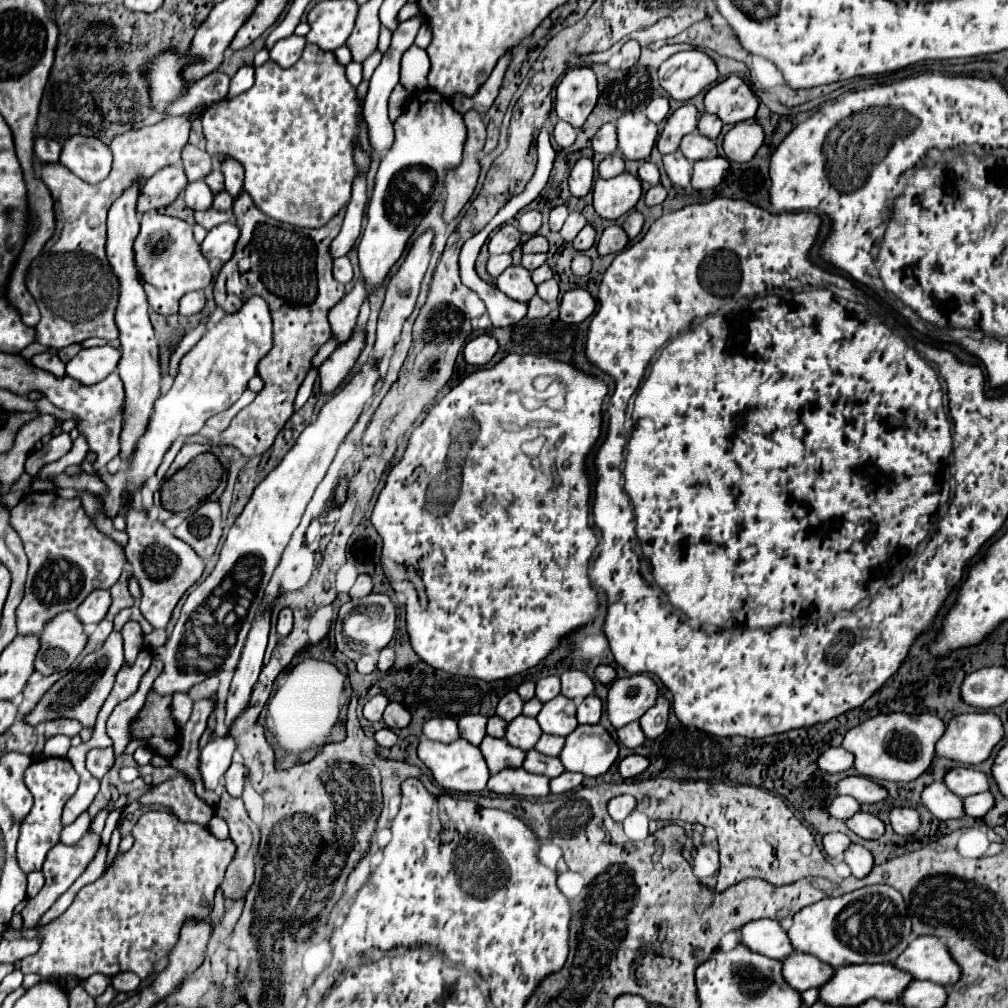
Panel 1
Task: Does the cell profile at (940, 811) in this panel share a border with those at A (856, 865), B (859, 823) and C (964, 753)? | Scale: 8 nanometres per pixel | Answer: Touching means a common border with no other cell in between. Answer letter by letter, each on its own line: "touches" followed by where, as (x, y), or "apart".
A: apart
B: apart
C: apart

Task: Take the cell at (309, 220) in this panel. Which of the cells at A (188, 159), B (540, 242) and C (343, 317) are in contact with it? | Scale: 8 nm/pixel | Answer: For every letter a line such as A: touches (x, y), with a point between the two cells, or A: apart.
A: touches (207, 152)
B: apart
C: apart

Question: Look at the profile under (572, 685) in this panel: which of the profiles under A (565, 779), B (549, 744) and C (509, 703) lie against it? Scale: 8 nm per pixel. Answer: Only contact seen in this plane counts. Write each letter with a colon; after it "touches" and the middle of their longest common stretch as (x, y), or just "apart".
A: apart
B: apart
C: apart

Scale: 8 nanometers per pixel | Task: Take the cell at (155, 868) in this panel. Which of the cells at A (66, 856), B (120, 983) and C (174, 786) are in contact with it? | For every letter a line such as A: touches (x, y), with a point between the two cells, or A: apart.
A: touches (26, 929)
B: touches (127, 971)
C: touches (182, 820)

